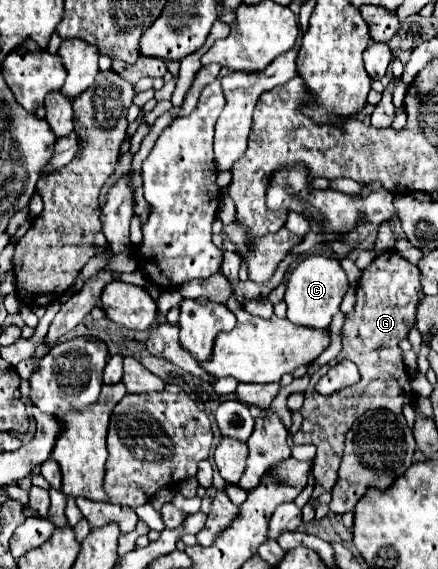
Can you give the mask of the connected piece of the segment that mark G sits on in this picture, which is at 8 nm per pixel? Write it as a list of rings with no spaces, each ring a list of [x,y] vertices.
[[[387,250],[385,254],[377,256],[377,258],[371,262],[371,266],[369,266],[367,270],[363,270],[363,276],[361,276],[359,286],[357,286],[357,304],[355,304],[355,310],[353,310],[349,316],[345,316],[345,324],[343,324],[343,328],[341,328],[341,344],[343,344],[343,348],[341,348],[339,356],[335,358],[335,360],[351,360],[351,362],[355,362],[357,368],[359,368],[359,372],[361,372],[361,382],[357,382],[357,384],[353,384],[353,386],[347,386],[347,388],[341,388],[341,390],[333,392],[331,396],[321,396],[321,394],[317,394],[317,390],[315,390],[315,382],[327,372],[327,366],[331,366],[331,362],[325,364],[325,366],[321,366],[321,368],[311,376],[309,388],[305,390],[305,402],[303,402],[303,406],[301,406],[301,412],[303,412],[303,424],[301,424],[299,432],[293,436],[293,440],[295,440],[295,444],[315,444],[315,446],[317,446],[317,456],[315,456],[313,476],[315,476],[315,480],[317,480],[315,486],[319,486],[323,492],[331,492],[331,488],[333,488],[333,484],[335,484],[335,480],[337,480],[337,470],[339,470],[339,462],[341,462],[341,454],[343,454],[343,438],[345,438],[345,434],[349,432],[351,424],[353,424],[361,414],[365,414],[367,410],[387,408],[387,410],[391,410],[391,412],[401,412],[401,406],[403,406],[403,404],[411,404],[411,402],[413,402],[413,390],[411,390],[409,376],[405,374],[405,364],[403,364],[403,360],[401,360],[401,354],[403,354],[403,352],[401,352],[401,348],[399,348],[399,340],[407,338],[409,328],[415,324],[415,308],[417,308],[417,304],[419,304],[419,296],[417,296],[417,294],[419,294],[419,268],[417,268],[417,266],[413,266],[411,262],[407,262],[397,250]]]

